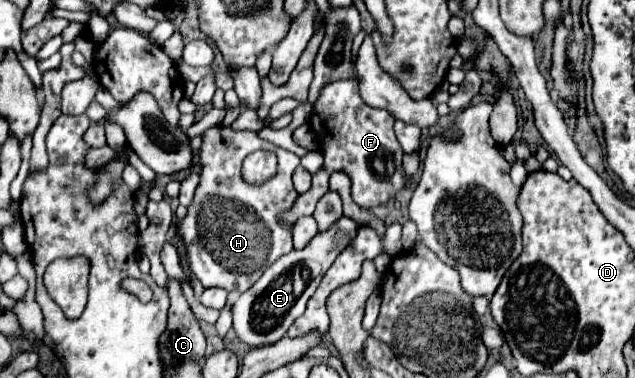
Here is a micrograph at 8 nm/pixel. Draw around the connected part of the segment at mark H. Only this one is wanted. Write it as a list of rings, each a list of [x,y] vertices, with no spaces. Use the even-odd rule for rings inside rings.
[[[210,127],[206,133],[202,133],[202,147],[198,149],[198,163],[200,163],[200,183],[196,187],[194,199],[188,205],[188,213],[184,219],[176,223],[176,233],[182,237],[184,243],[184,255],[190,271],[196,275],[196,279],[204,287],[222,287],[226,291],[238,291],[244,293],[250,289],[262,273],[282,255],[292,251],[292,231],[284,227],[278,219],[282,211],[290,211],[294,207],[294,199],[298,197],[292,173],[300,165],[300,159],[268,141],[258,139],[254,131],[234,131],[232,127]],[[256,149],[270,149],[278,155],[278,175],[264,183],[262,187],[248,187],[240,175],[240,167],[246,155],[250,155]]]

